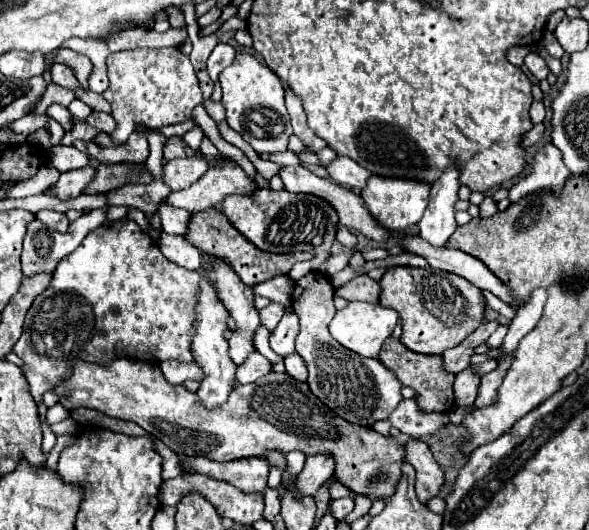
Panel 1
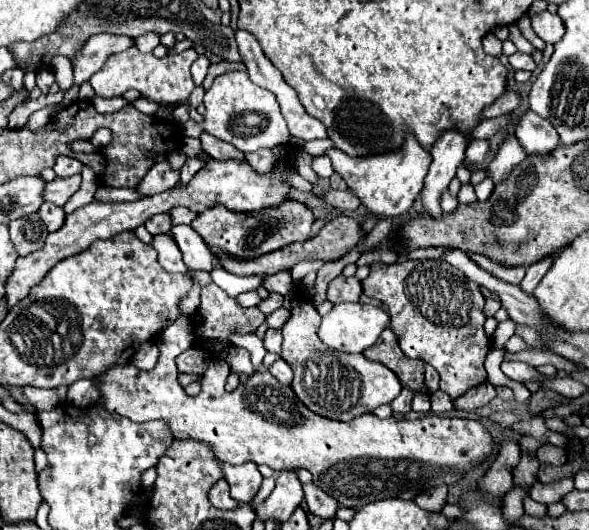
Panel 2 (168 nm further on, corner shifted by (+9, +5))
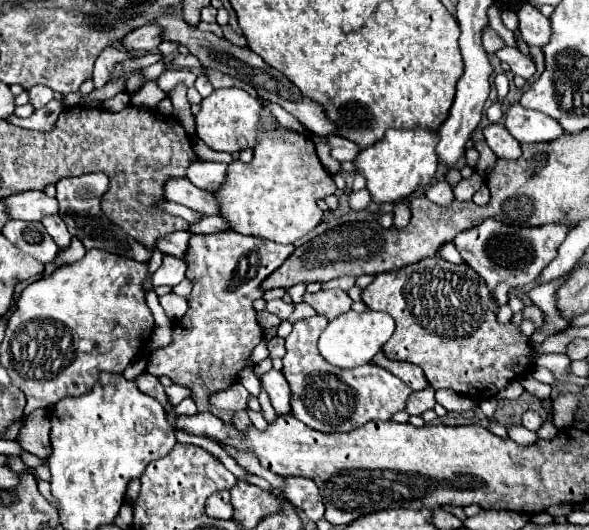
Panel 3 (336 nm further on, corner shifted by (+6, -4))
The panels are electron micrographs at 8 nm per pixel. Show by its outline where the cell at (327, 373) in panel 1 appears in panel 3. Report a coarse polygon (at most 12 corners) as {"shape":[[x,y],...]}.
{"shape":[[298,320],[282,374],[292,414],[350,432],[404,410],[412,390],[374,364],[338,370],[316,344],[328,320]]}

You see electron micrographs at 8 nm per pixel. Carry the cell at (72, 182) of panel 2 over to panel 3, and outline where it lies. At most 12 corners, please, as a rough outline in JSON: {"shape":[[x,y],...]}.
{"shape":[[40,190],[6,198],[16,220],[42,220],[58,214],[58,200]]}

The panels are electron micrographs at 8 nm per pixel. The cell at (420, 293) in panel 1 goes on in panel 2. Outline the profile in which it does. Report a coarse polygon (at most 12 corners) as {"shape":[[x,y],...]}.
{"shape":[[441,259],[373,263],[401,351],[451,399],[487,379],[481,287]]}

